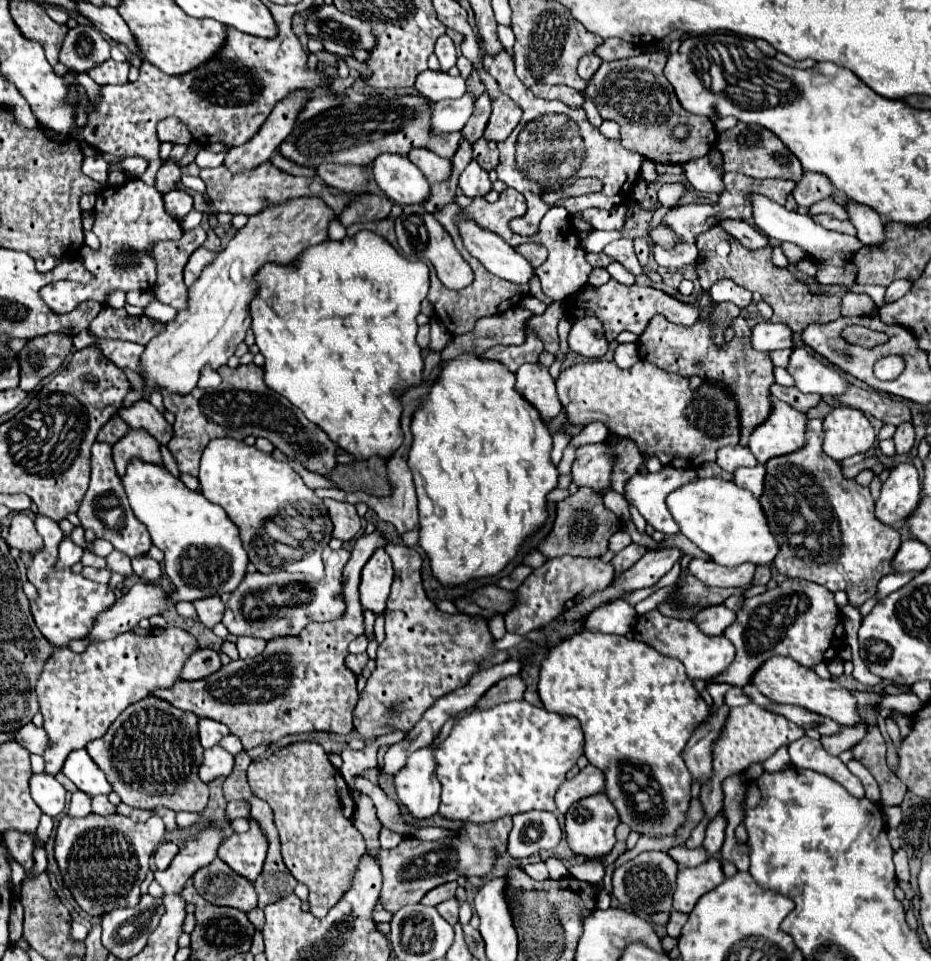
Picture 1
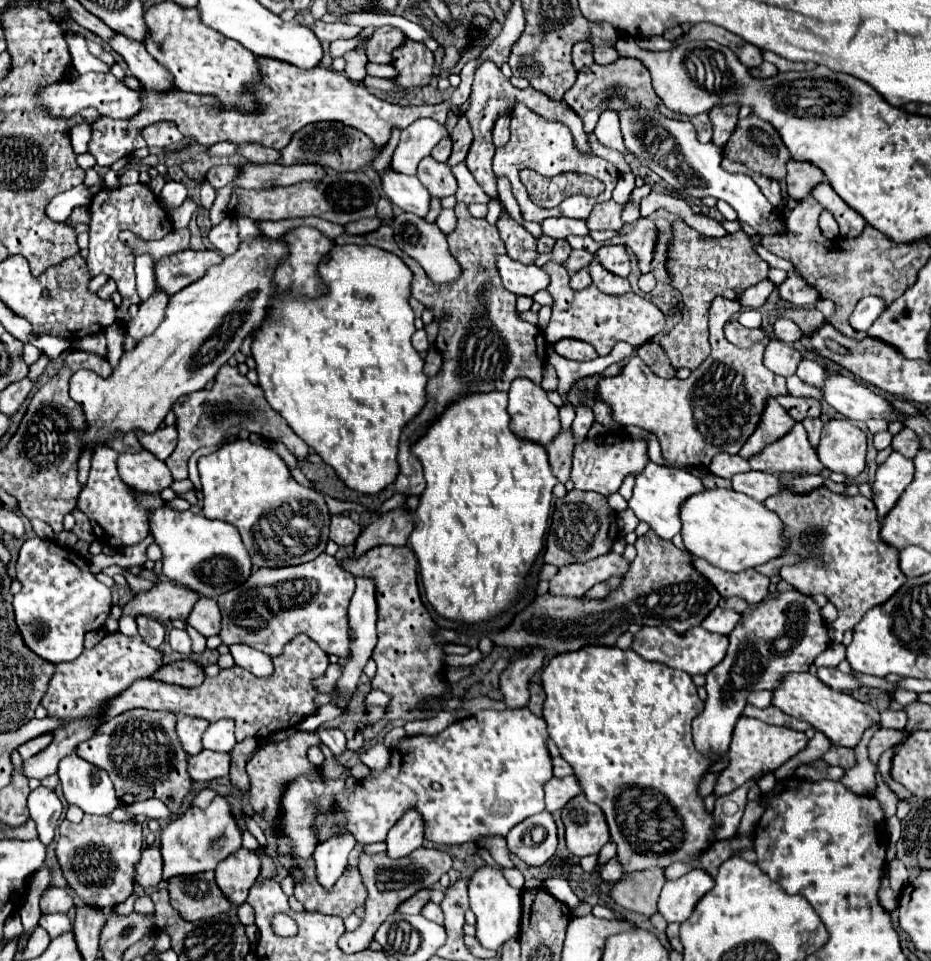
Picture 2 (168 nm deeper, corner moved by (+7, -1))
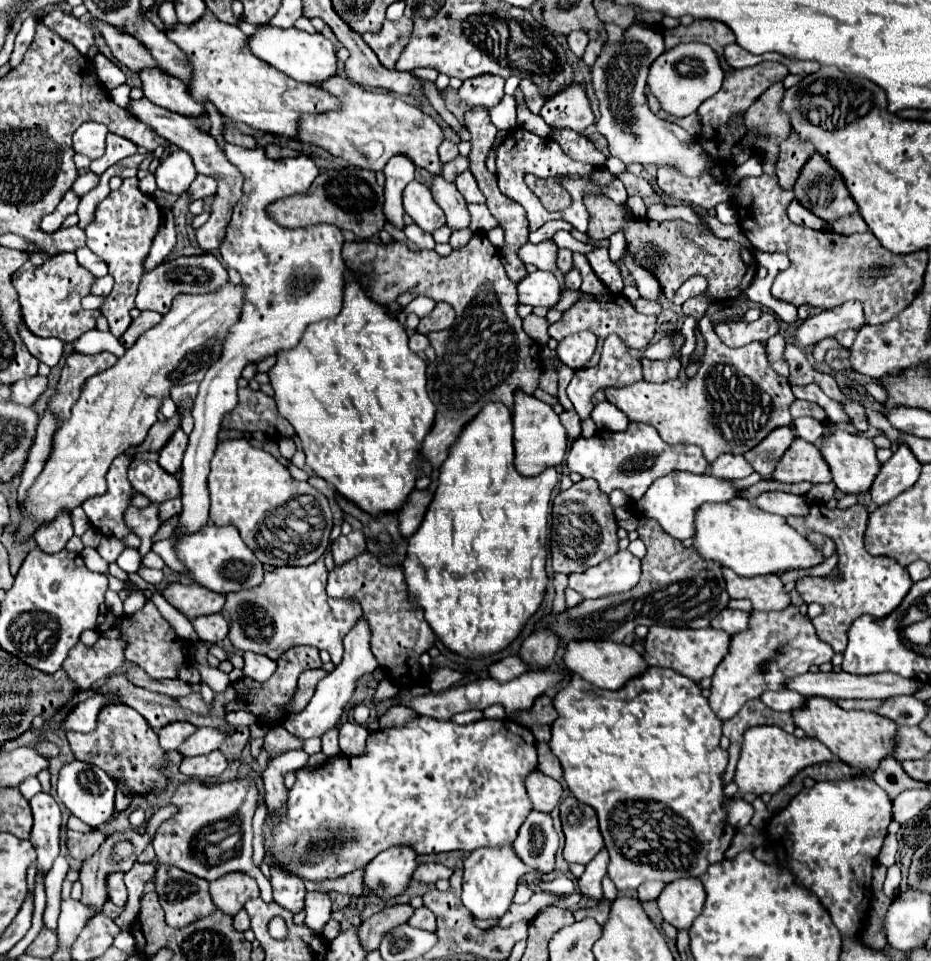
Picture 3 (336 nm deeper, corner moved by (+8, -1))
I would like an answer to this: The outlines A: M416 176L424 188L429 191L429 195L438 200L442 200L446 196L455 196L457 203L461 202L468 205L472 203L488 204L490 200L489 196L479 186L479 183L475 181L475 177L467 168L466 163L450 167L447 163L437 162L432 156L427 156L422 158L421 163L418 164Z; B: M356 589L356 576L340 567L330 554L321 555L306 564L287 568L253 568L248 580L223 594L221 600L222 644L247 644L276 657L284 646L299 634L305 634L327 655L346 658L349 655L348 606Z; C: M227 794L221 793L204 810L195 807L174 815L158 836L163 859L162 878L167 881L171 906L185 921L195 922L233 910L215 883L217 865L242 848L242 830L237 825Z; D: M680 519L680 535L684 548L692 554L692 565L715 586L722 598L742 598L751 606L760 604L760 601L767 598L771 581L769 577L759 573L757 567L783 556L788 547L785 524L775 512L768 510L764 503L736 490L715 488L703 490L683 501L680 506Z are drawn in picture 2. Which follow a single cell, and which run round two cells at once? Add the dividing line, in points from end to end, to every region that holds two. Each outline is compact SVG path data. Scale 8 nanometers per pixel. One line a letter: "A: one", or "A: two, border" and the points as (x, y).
A: two, border (452, 167), (451, 171), (457, 182), (454, 195)
B: one
C: two, border (213, 871), (203, 870), (198, 873), (172, 875), (166, 880)
D: two, border (693, 558), (704, 558), (726, 571), (737, 572), (750, 568), (756, 569)

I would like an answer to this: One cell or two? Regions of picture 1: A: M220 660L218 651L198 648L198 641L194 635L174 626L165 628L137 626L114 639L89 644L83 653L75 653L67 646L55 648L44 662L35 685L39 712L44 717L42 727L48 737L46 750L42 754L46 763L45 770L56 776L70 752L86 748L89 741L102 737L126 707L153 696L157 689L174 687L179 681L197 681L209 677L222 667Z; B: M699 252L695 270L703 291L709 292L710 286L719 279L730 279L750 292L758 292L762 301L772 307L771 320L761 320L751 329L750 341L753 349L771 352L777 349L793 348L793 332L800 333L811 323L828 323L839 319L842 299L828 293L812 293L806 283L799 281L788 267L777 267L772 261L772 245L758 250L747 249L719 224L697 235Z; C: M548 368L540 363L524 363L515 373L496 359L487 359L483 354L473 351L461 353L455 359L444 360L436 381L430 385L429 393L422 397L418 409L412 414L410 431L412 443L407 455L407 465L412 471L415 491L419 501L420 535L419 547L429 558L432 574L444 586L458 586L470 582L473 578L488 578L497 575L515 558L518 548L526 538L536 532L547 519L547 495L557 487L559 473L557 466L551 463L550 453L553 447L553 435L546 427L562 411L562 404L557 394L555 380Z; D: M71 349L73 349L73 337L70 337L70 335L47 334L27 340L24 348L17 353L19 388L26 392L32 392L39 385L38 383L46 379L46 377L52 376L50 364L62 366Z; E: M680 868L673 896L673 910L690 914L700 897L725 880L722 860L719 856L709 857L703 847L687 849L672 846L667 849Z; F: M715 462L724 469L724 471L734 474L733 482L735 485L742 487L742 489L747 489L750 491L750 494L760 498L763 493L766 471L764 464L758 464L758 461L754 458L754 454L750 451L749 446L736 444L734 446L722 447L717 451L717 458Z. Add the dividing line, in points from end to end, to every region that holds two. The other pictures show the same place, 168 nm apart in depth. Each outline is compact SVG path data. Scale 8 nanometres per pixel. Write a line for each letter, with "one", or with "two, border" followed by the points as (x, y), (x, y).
A: two, border (198, 648), (183, 664), (180, 673), (182, 679)
B: two, border (770, 321), (785, 324), (792, 332)
C: two, border (515, 373), (514, 387), (546, 422)
D: one
E: two, border (709, 857), (696, 866), (682, 865), (680, 867)
F: two, border (759, 464), (739, 466), (732, 472)

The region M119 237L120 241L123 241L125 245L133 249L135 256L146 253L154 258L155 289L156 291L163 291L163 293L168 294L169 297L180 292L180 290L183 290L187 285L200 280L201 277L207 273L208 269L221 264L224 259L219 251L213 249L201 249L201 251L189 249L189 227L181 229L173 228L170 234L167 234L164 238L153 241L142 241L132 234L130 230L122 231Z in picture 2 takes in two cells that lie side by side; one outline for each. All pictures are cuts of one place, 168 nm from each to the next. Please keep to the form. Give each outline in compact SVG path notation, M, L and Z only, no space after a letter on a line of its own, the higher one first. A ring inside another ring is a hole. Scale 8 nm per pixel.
M189 227L181 229L172 229L170 234L164 238L153 241L142 241L137 238L130 230L122 231L119 235L120 241L125 245L131 247L134 255L150 254L154 258L154 263L157 263L160 258L171 256L177 252L189 249L190 244L190 231Z
M185 249L162 257L154 263L155 289L169 297L173 296L187 285L200 280L208 269L221 264L223 259L223 255L213 249Z

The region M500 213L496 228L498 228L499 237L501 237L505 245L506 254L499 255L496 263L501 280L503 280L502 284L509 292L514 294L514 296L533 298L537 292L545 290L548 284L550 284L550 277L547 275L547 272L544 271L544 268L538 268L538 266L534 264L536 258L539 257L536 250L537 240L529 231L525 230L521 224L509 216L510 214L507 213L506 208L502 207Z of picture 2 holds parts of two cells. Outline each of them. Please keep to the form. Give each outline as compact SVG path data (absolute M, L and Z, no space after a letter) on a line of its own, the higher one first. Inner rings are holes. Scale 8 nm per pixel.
M502 207L500 213L496 228L498 228L499 237L505 245L506 256L516 262L534 264L536 258L539 257L536 250L537 240L509 216L506 208Z
M506 254L499 255L496 263L503 286L514 296L533 298L550 284L550 277L543 267L516 262Z

